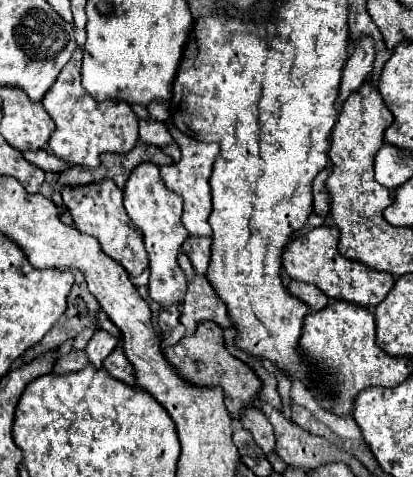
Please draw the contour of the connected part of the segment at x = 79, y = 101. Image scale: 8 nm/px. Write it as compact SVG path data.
M76 49L68 65L58 75L56 83L44 95L42 105L56 123L56 131L48 141L48 147L54 151L54 155L70 165L84 165L94 169L100 165L102 153L126 153L136 145L138 117L134 115L132 107L120 99L108 99L104 103L94 101L92 95L86 93L86 89L80 83L80 65L82 51Z

